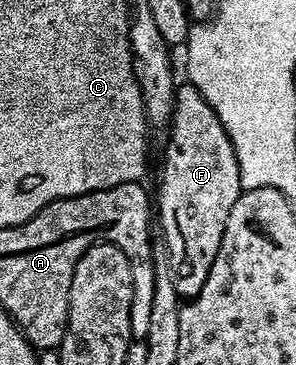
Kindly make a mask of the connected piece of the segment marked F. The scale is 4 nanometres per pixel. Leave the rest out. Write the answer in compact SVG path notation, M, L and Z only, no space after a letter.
M183 83L175 88L169 133L158 197L156 193L156 217L162 220L161 236L170 256L172 283L176 283L179 298L189 299L204 287L224 235L224 223L228 223L228 211L244 190L228 131L195 85Z

